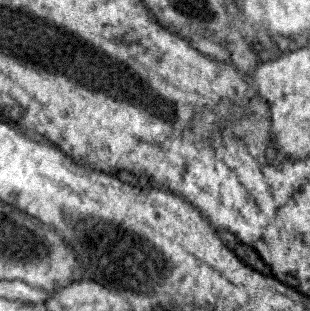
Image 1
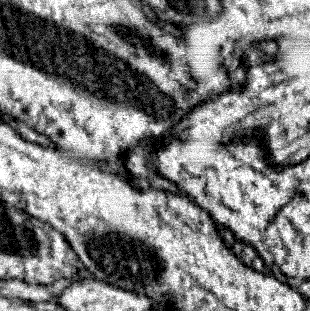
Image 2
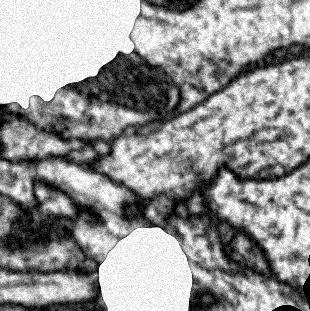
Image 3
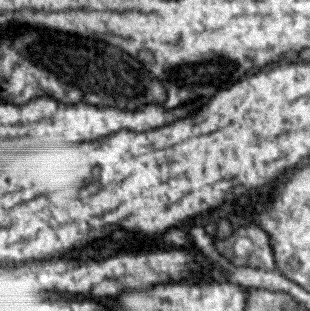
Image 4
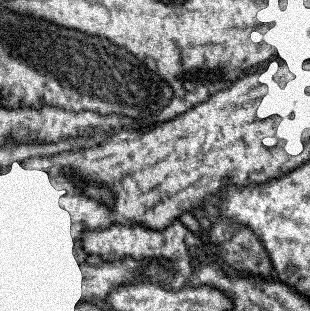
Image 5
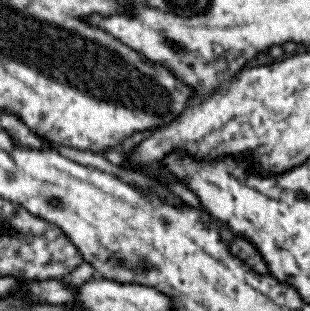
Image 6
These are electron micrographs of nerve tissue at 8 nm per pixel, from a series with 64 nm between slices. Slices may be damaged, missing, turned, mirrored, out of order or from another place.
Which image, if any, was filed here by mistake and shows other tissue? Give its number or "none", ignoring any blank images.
none

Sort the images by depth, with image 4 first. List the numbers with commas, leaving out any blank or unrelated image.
4, 5, 3, 6, 2, 1

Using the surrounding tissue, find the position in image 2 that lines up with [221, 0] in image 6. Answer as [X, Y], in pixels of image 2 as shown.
[221, 0]

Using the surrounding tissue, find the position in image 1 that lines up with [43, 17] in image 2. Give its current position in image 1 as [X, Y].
[43, 17]

